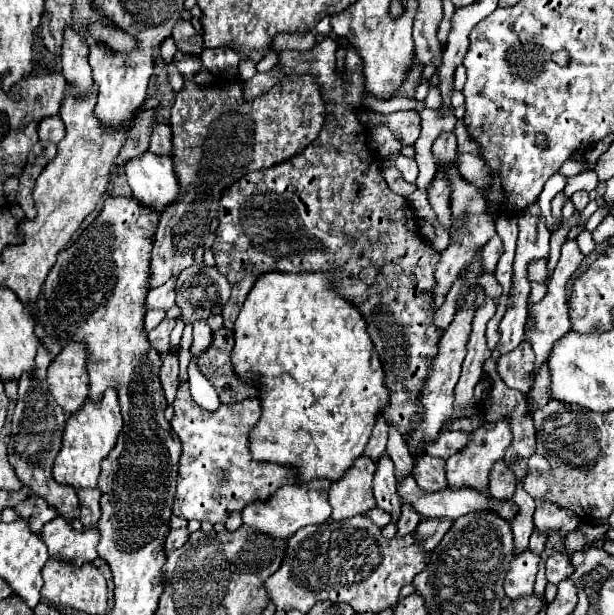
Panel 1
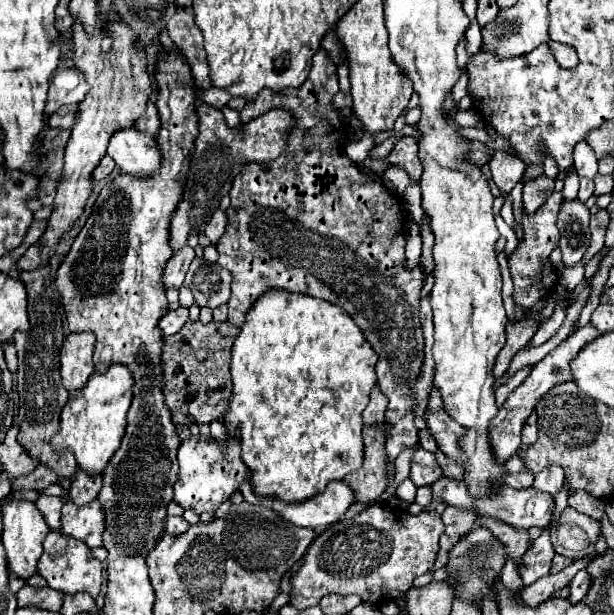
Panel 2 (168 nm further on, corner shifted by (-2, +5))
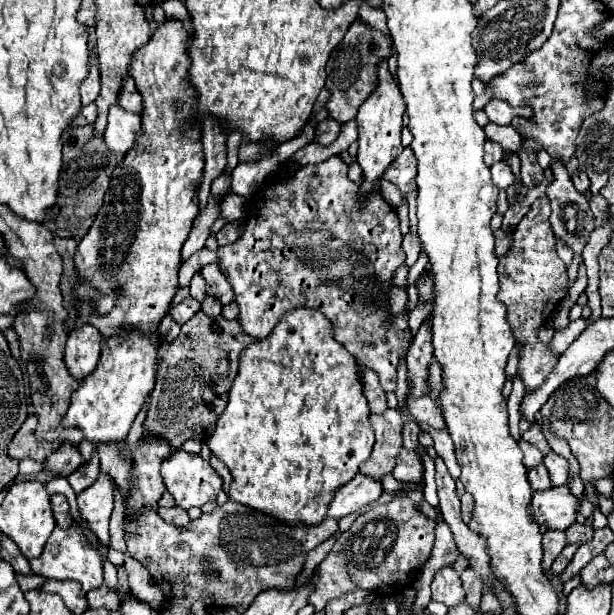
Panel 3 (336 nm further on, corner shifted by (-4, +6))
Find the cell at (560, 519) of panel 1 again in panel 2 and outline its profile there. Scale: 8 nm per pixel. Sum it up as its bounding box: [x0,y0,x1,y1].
[533,465,565,495]

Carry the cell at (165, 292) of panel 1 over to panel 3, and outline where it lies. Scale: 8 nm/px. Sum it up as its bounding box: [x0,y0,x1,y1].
[181,196,219,262]

